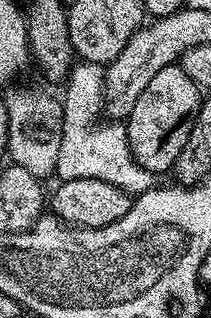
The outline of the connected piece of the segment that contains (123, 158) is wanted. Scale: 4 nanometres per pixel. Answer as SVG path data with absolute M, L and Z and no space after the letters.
M76 62L70 69L65 83L63 136L56 159L56 178L70 181L75 178L102 179L121 190L137 196L156 186L156 174L142 168L130 151L128 128L119 121L101 123L98 121L101 107L104 108L105 77L104 68L89 62Z

